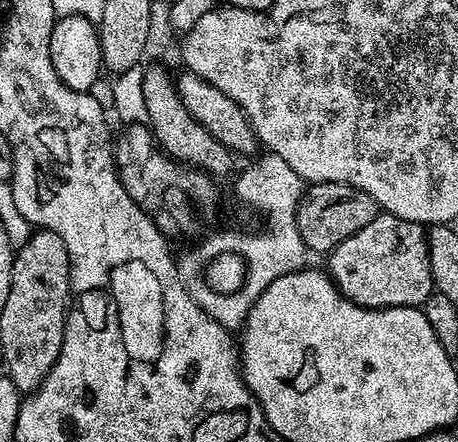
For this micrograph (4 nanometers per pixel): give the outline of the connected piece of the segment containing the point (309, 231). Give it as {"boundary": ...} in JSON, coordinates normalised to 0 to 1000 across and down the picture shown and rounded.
{"boundary":[[[705,412],[668,423],[666,437],[648,457],[648,518],[677,572],[725,570],[740,548],[766,538],[766,529],[793,520],[828,484],[823,462],[793,430],[749,412]]]}

